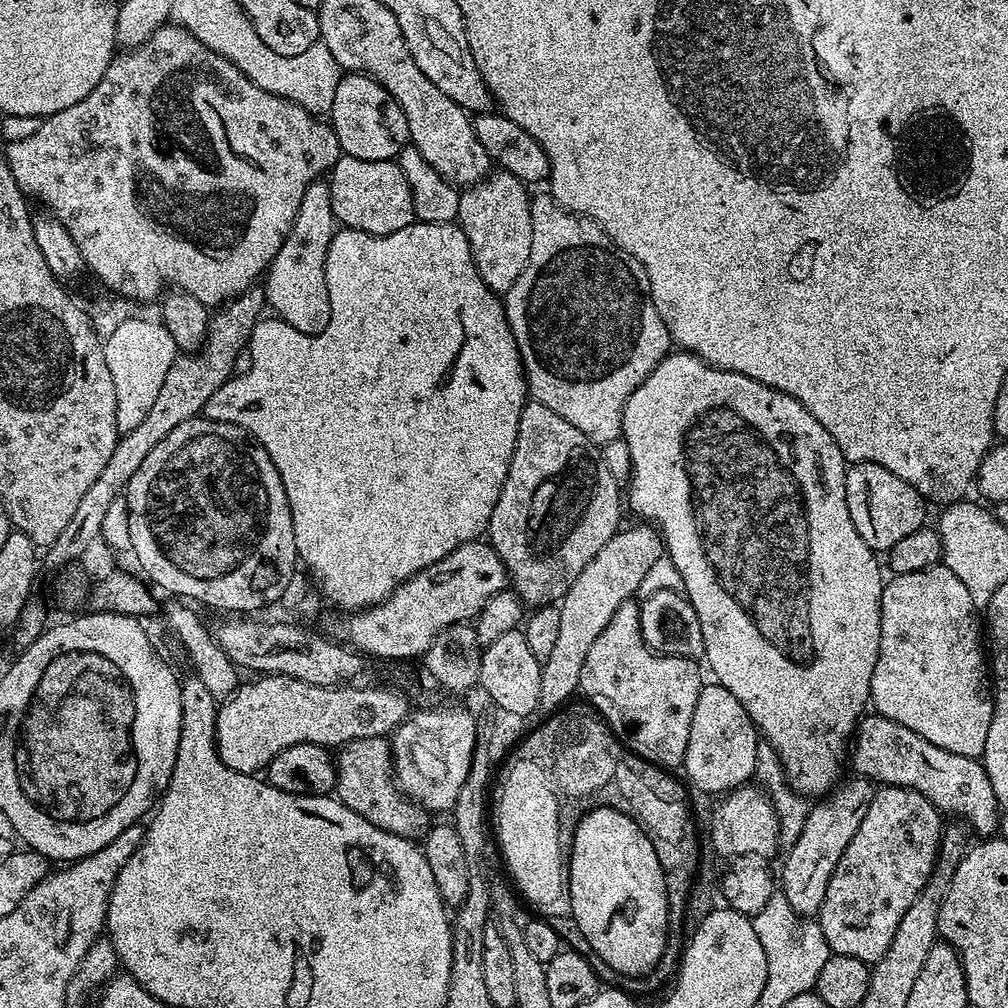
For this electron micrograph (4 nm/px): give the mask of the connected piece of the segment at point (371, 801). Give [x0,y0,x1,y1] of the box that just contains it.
[334,736,430,838]

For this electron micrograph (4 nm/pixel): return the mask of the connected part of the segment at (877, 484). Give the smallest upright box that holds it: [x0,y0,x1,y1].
[846,462,925,554]

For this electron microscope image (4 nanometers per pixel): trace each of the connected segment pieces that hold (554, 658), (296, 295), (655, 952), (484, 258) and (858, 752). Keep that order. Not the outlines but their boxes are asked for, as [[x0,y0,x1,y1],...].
[[538,523,665,714],[262,179,338,336],[567,808,670,978],[456,170,531,292],[850,714,1002,837]]

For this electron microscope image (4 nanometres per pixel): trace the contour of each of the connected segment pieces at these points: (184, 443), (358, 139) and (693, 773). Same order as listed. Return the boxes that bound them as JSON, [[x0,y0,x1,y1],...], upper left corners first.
[[126,418,298,614],[330,72,409,160],[682,683,758,794]]

